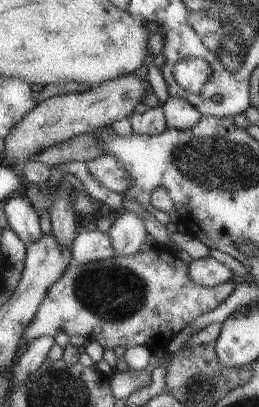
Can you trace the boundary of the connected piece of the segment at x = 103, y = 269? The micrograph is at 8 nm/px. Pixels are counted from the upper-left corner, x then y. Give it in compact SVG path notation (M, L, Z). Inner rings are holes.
M153 246L147 252L134 256L115 255L107 259L84 264L71 264L46 293L38 312L22 333L18 350L44 335L55 336L61 332L69 337L83 334L88 341L97 341L104 350L118 346L145 346L151 353L167 350L168 345L193 320L217 309L236 290L235 282L225 282L205 287L194 282L188 274L188 264L182 262L169 248Z

